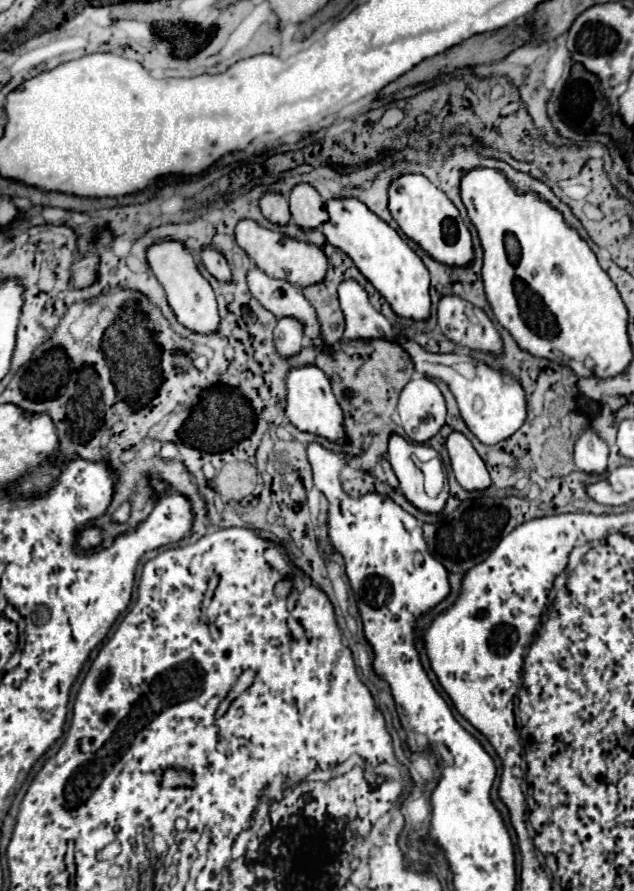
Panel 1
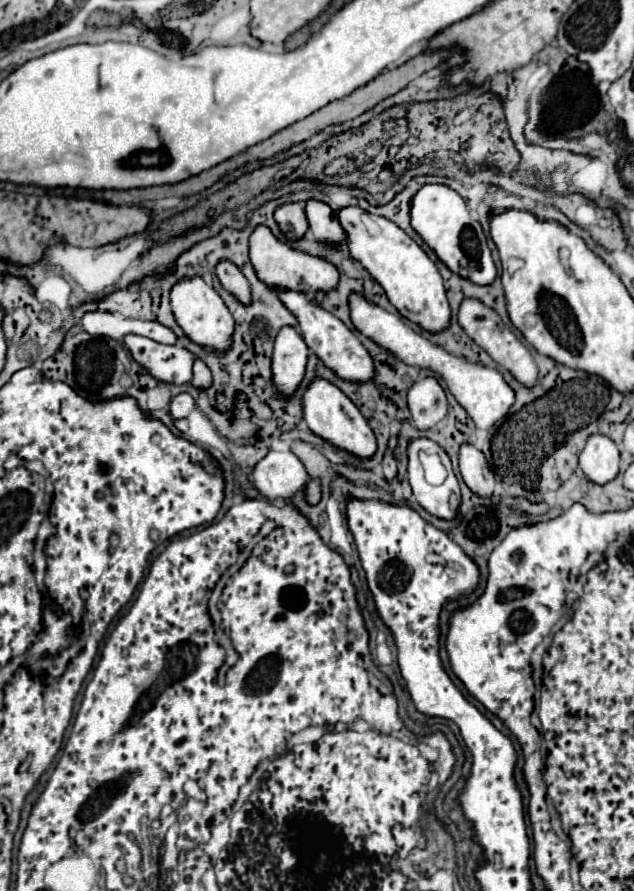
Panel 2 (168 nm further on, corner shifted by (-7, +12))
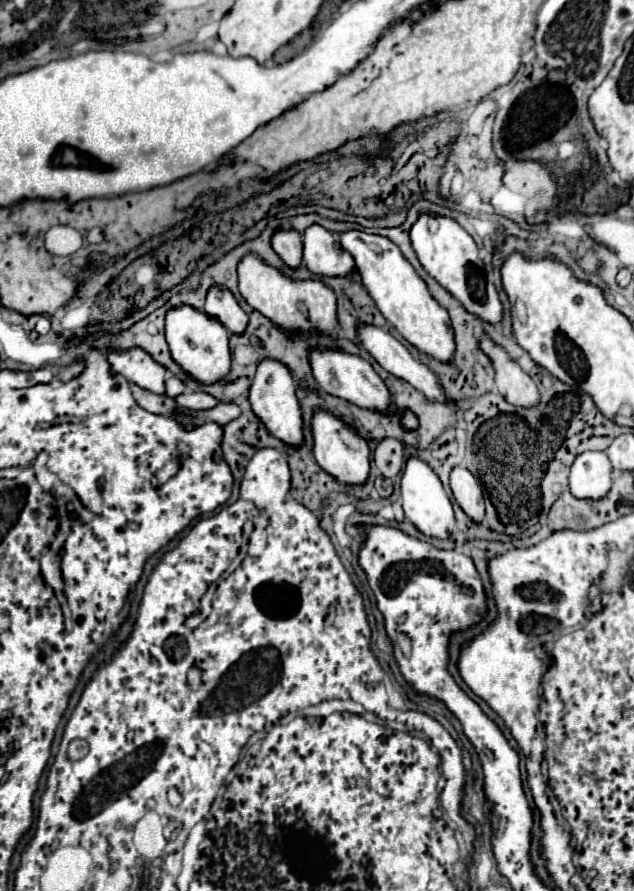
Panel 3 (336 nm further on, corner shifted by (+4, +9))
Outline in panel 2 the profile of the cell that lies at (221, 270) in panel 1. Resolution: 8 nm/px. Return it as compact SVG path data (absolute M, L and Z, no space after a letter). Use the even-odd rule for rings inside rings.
M219 261L217 269L215 269L221 285L233 293L241 303L249 303L251 301L251 293L249 293L249 283L245 279L245 275L239 271L239 267L235 267L235 263L231 261Z

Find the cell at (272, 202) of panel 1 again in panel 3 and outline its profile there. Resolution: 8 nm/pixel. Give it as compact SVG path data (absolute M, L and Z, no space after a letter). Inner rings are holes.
M280 230L274 234L272 248L286 266L298 268L302 264L302 238L296 230Z

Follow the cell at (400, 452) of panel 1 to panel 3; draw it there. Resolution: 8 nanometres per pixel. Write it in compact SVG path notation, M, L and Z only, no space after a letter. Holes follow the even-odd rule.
M410 458L406 462L404 474L402 474L402 506L404 506L404 514L406 518L426 536L430 538L438 538L438 540L446 540L452 530L454 530L454 510L452 504L438 480L438 476L434 474L434 470L418 460L418 458Z

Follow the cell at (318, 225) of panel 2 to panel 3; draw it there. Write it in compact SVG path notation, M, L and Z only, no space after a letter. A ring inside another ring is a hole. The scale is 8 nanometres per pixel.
M310 226L304 232L304 262L312 274L318 276L356 276L352 256L340 246L338 238L322 226Z

